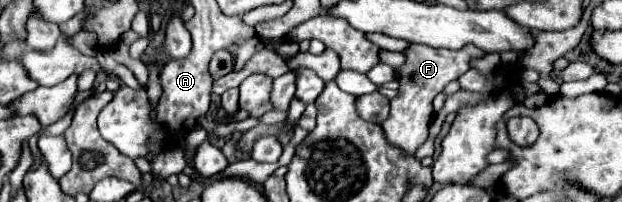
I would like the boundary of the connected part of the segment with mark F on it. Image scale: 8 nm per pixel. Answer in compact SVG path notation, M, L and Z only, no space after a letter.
M411 45L411 49L405 51L407 53L407 63L397 67L395 69L395 79L399 81L399 95L391 101L391 113L389 117L381 123L383 131L385 131L385 137L391 145L399 147L405 155L411 155L417 151L419 145L425 143L425 139L429 137L429 123L431 123L431 117L433 117L433 99L439 91L443 91L447 87L449 81L461 77L467 69L469 69L469 61L473 57L481 57L485 53L481 53L479 49L461 49L461 51L441 51L441 49L433 49L433 47L425 47L425 45Z

